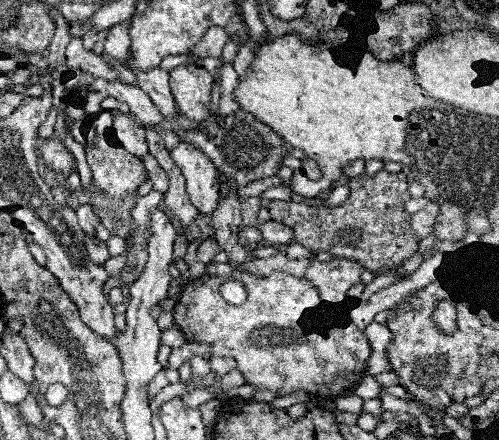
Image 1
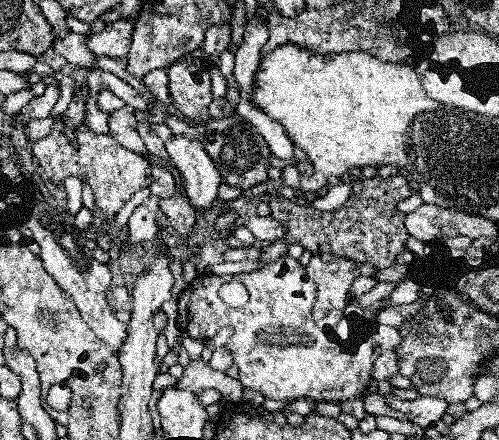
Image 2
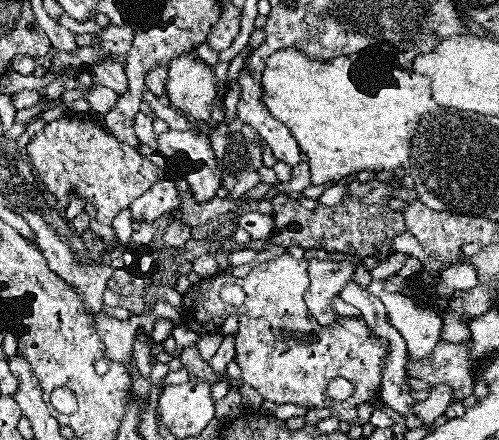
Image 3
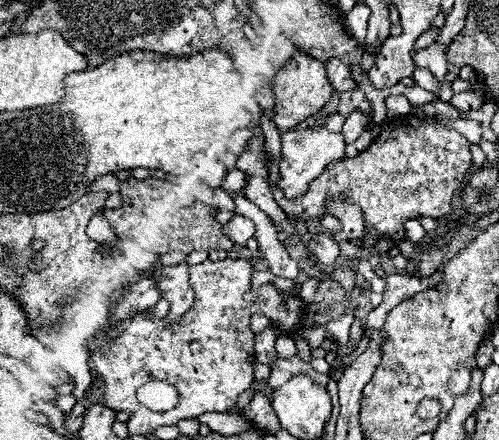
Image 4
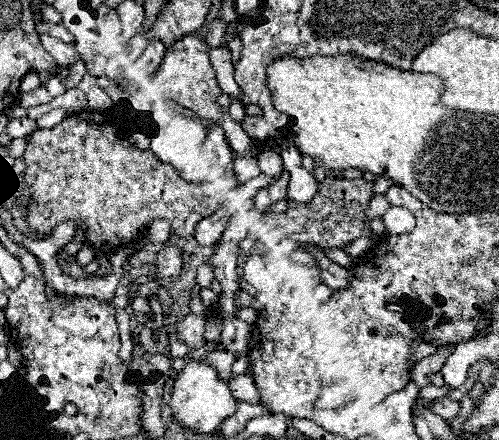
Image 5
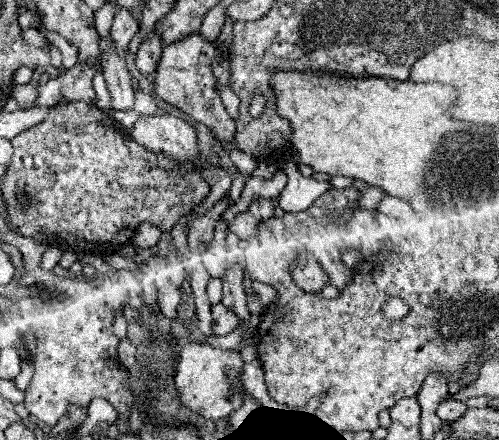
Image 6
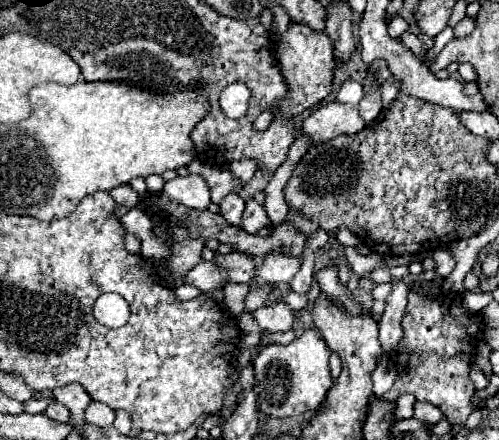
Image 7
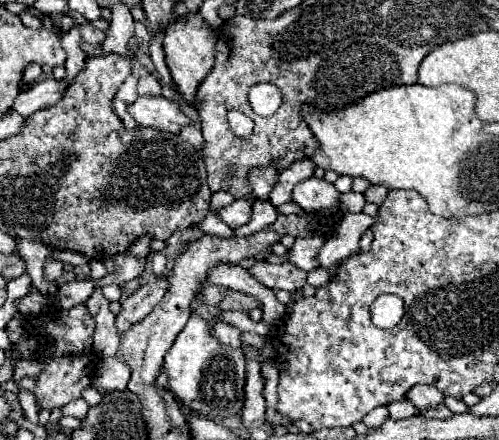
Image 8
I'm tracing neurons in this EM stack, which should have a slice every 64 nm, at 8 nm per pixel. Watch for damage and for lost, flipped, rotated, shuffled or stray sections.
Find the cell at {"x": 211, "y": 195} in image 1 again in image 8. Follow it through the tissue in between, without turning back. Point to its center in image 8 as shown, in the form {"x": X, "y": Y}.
{"x": 160, "y": 113}

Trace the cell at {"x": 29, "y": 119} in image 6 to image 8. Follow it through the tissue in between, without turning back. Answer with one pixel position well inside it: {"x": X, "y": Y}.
{"x": 10, "y": 126}

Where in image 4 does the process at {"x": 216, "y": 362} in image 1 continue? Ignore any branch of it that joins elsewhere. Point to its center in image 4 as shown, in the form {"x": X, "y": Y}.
{"x": 264, "y": 353}

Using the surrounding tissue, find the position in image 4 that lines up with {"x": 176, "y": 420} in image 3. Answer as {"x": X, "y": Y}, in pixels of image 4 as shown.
{"x": 318, "y": 426}

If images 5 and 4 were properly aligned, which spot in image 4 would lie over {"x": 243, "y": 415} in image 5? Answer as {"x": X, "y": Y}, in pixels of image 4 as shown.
{"x": 255, "y": 415}

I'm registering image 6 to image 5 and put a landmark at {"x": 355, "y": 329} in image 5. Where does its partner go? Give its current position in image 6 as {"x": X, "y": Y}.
{"x": 367, "y": 332}

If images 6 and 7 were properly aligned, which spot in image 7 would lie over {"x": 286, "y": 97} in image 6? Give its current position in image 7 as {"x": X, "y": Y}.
{"x": 205, "y": 95}

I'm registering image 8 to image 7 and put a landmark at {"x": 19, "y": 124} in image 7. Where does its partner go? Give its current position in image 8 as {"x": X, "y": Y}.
{"x": 479, "y": 124}

